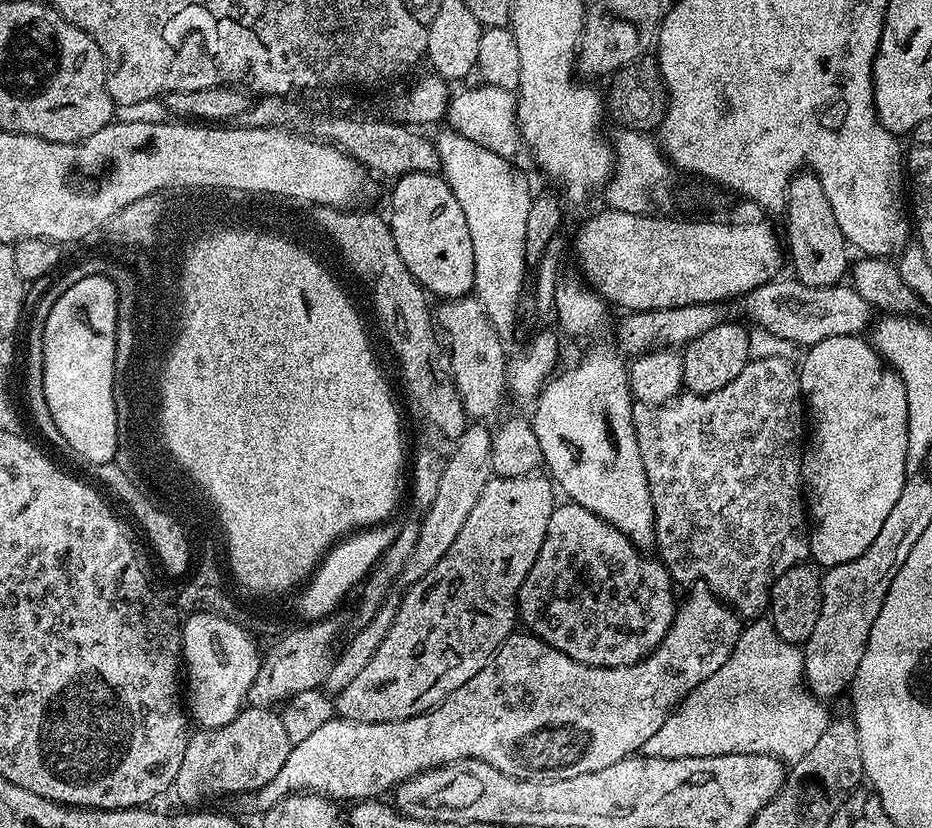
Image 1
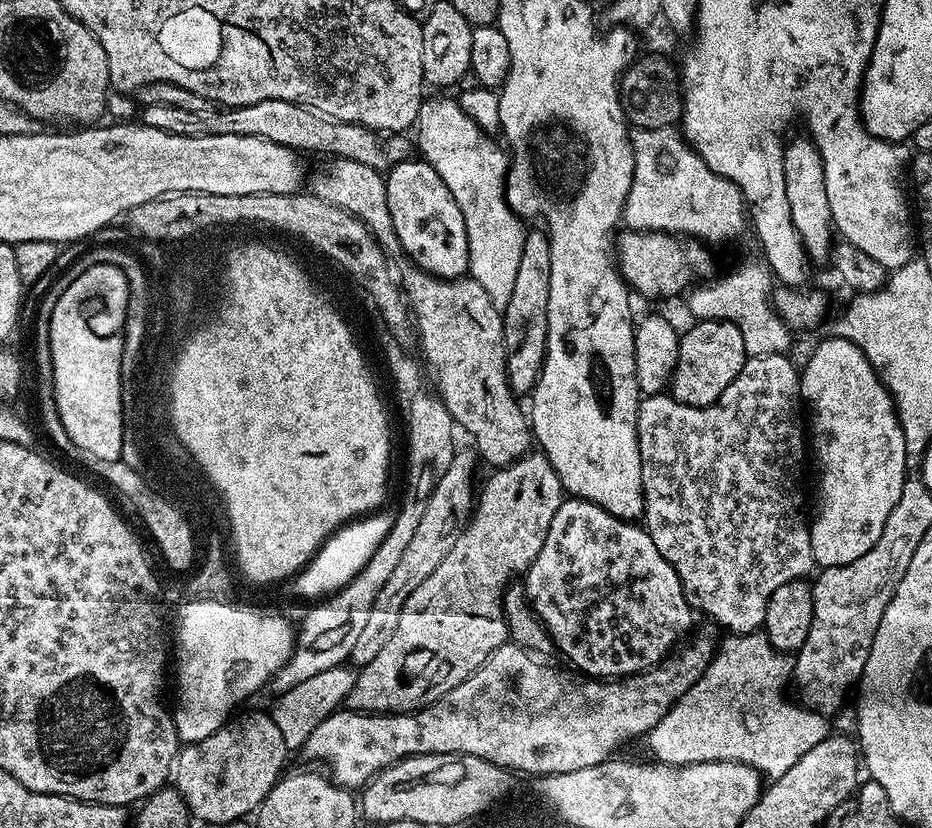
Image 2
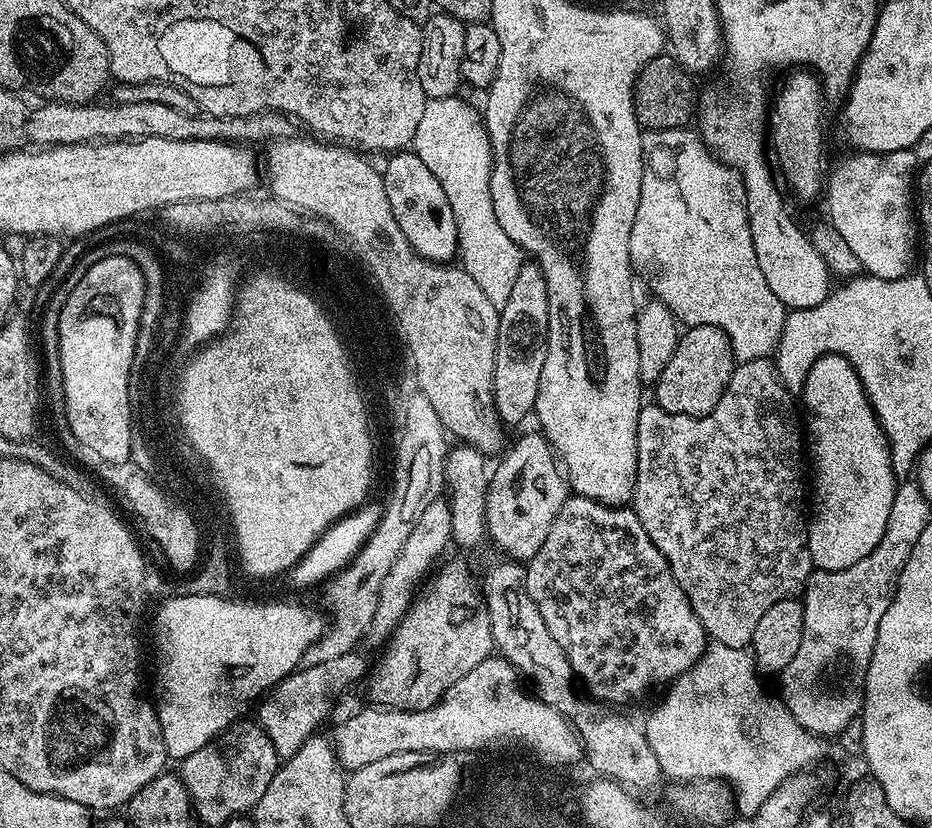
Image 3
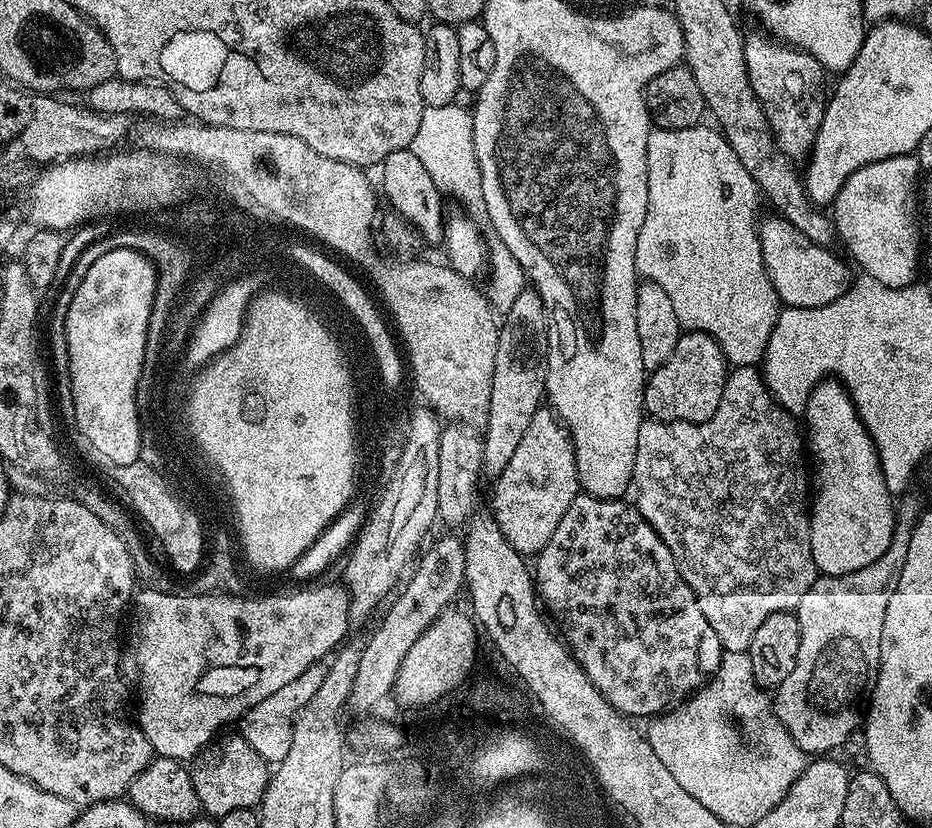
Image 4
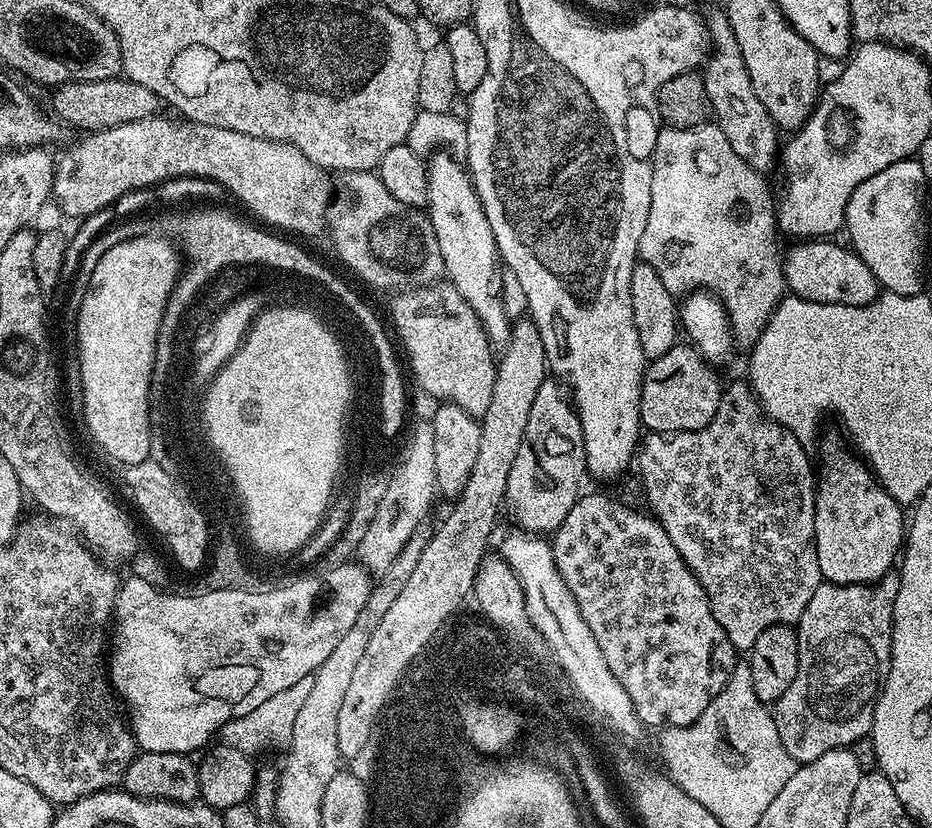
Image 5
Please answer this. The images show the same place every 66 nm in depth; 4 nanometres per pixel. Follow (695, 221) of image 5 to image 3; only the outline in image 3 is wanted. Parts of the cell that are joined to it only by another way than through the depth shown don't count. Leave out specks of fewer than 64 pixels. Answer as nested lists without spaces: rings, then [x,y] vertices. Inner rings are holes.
[[[691,127],[676,129],[658,129],[643,133],[642,154],[644,155],[644,169],[642,170],[642,194],[638,198],[638,214],[634,214],[634,226],[630,228],[630,262],[633,273],[644,275],[644,280],[653,288],[655,299],[677,314],[682,314],[682,320],[688,326],[718,326],[730,338],[730,346],[739,363],[745,364],[751,360],[766,360],[775,353],[780,345],[786,309],[774,290],[766,283],[766,274],[762,274],[762,266],[758,266],[758,254],[754,254],[754,238],[752,237],[752,223],[746,210],[746,190],[739,174],[729,164],[722,161],[704,143],[699,131]]]

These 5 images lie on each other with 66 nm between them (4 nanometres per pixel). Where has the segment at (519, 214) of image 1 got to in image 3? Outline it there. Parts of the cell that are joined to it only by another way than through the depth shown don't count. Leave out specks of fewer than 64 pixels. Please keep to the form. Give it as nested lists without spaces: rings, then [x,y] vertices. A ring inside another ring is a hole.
[[[463,97],[427,99],[415,130],[412,150],[438,178],[438,182],[442,182],[454,213],[455,226],[458,227],[461,267],[467,270],[486,298],[499,310],[510,298],[511,289],[524,263],[524,252],[502,229],[494,214],[493,198],[490,197],[492,147],[483,115]]]

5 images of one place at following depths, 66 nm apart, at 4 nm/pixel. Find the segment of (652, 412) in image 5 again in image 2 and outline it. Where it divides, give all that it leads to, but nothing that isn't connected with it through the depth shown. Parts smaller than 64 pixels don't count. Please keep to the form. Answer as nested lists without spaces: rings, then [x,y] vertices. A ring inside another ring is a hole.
[[[730,318],[700,320],[693,328],[683,329],[678,346],[678,362],[670,385],[670,395],[686,406],[705,408],[718,398],[722,390],[738,378],[742,366],[748,360],[746,342],[742,342],[742,330]]]

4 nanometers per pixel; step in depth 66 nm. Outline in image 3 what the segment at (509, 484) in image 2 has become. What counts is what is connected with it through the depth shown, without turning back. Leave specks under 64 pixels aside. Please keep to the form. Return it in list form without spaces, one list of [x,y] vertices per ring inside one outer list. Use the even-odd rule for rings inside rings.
[[[535,435],[522,437],[499,457],[500,465],[491,469],[486,494],[488,540],[496,543],[505,557],[517,562],[527,562],[538,554],[546,534],[550,534],[550,526],[554,526],[554,518],[570,495],[552,445],[544,435]],[[448,564],[444,572],[435,573],[436,581],[427,585],[428,593],[421,595],[408,609],[399,627],[392,633],[383,649],[384,657],[380,665],[370,672],[372,681],[368,684],[368,692],[377,705],[385,708],[396,708],[399,712],[417,712],[426,710],[440,701],[440,696],[462,678],[462,674],[470,674],[478,662],[493,655],[492,626],[488,607],[484,605],[484,594],[481,585],[472,577],[472,572],[464,564]]]

